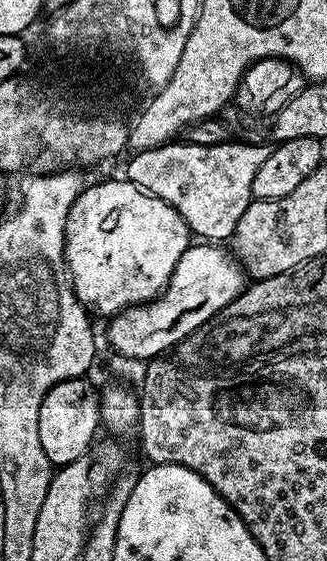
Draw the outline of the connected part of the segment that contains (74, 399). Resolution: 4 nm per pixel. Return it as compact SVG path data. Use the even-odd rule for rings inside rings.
M90 379L66 380L41 402L41 418L37 422L37 430L41 430L41 446L45 449L45 458L53 466L62 466L77 462L77 458L87 455L96 443L95 431L100 431L99 392L90 384Z

